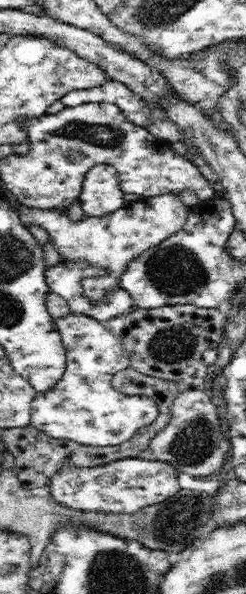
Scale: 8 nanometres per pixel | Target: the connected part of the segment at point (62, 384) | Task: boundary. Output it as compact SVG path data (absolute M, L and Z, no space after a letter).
M69 313L56 318L56 323L66 350L66 371L51 390L35 395L30 424L53 438L68 438L89 446L115 446L129 440L137 429L149 426L158 415L154 399L126 395L112 385L114 374L130 366L121 339L85 314Z

